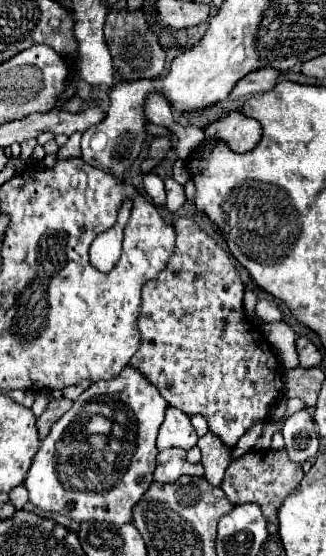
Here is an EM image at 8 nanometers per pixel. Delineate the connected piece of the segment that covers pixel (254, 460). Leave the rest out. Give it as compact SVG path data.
M268 449L268 451L254 451L254 453L246 453L240 459L234 459L230 469L226 469L226 477L222 481L222 489L226 491L226 495L230 497L230 501L238 503L256 503L262 513L266 513L266 523L270 525L270 535L274 535L278 531L278 507L282 503L282 499L298 487L298 483L302 481L304 473L302 473L302 465L294 465L294 461L290 461L286 449Z

